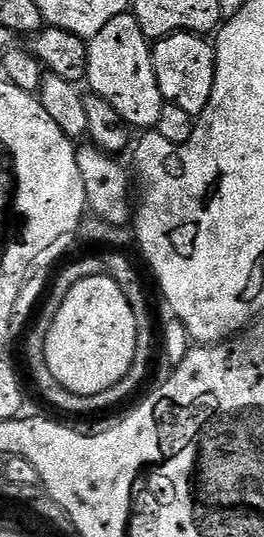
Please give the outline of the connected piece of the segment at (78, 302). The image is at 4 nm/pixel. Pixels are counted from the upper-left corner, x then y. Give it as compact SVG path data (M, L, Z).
M91 277L74 283L64 297L54 323L44 340L44 358L50 367L50 375L74 391L74 395L99 397L108 395L116 384L130 371L138 347L138 323L134 323L134 311L122 295L122 287L109 277Z

